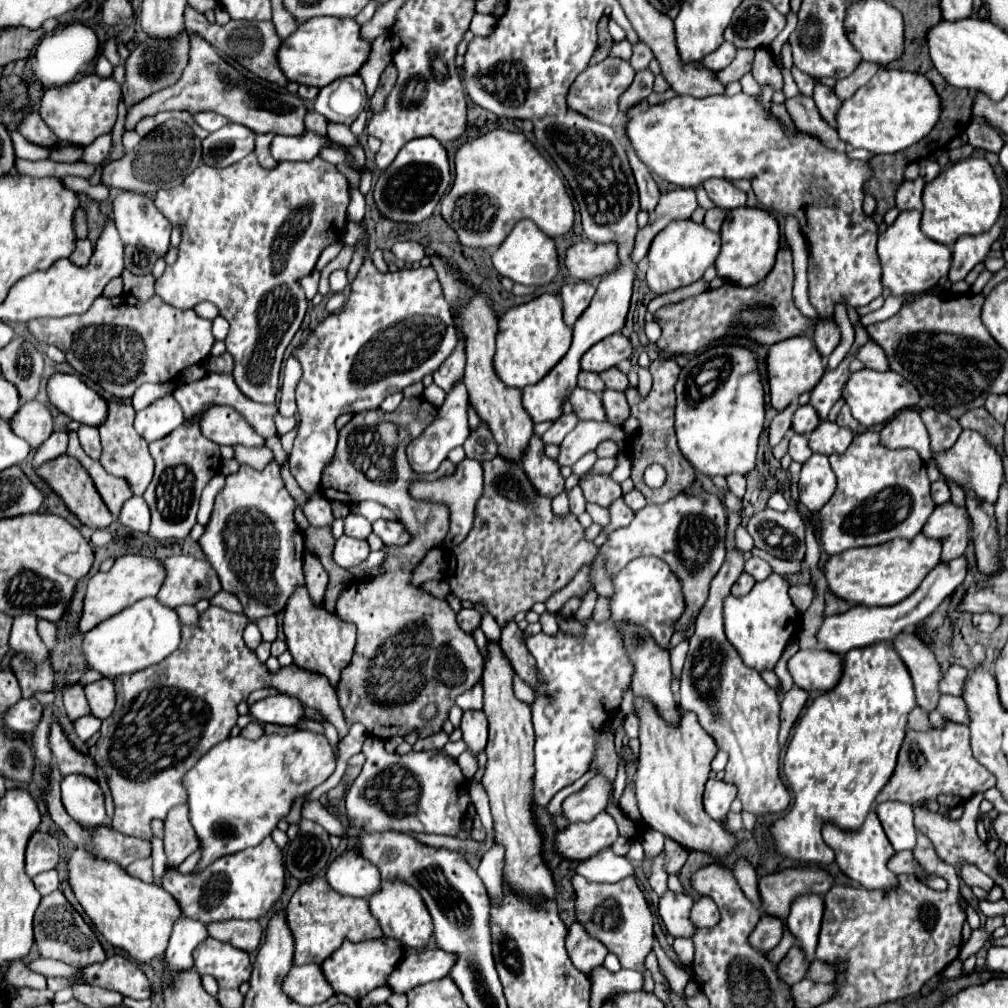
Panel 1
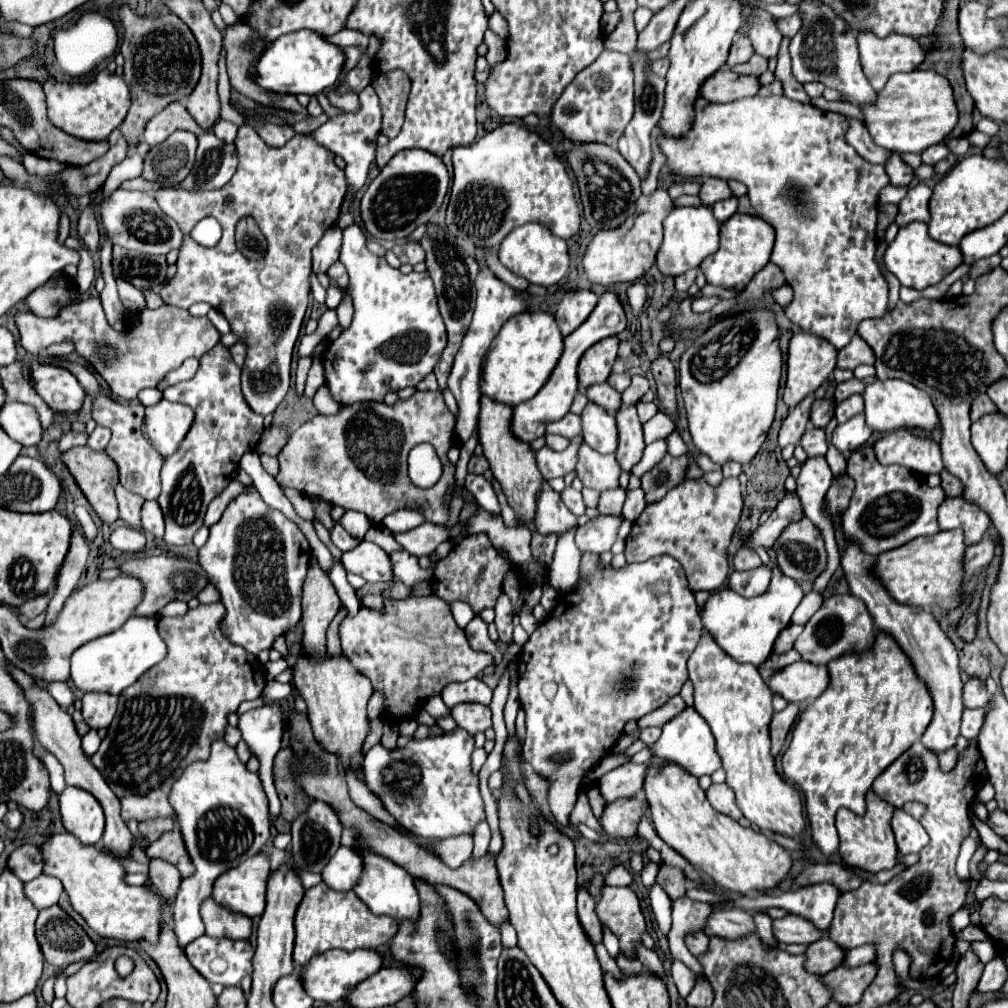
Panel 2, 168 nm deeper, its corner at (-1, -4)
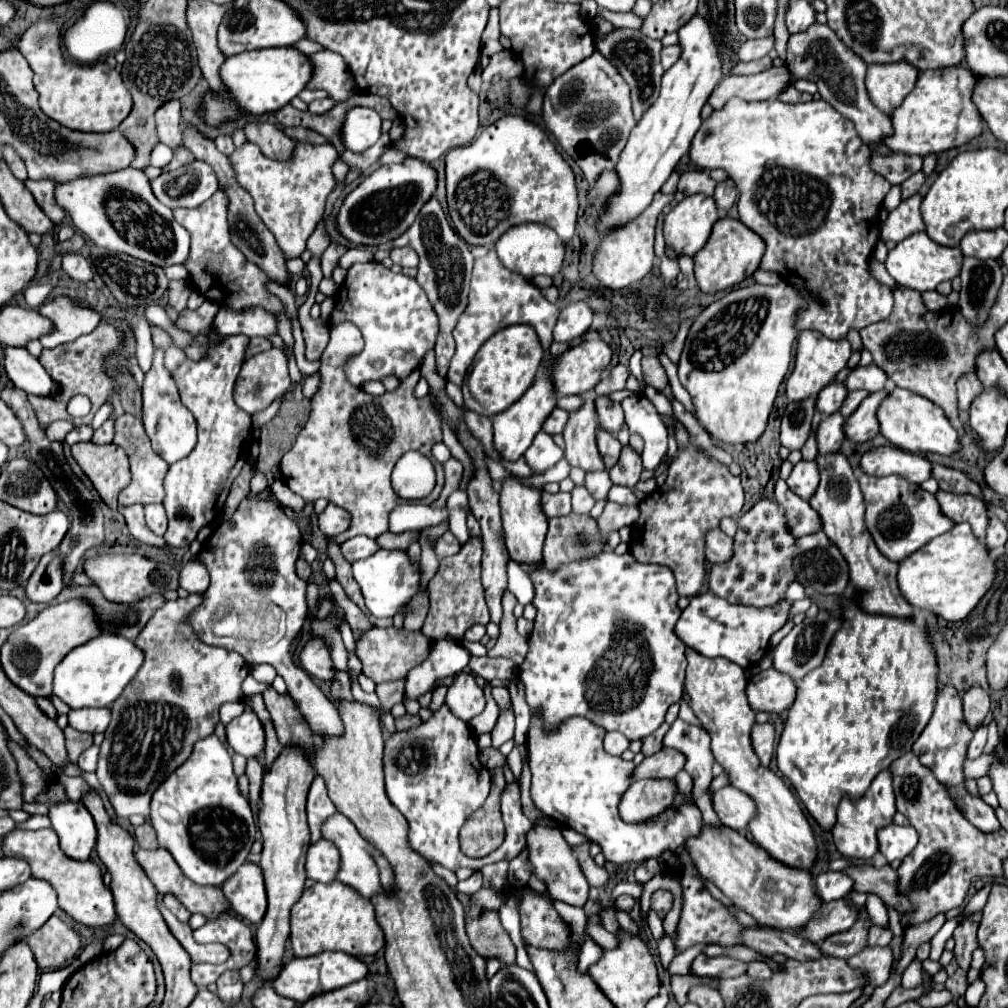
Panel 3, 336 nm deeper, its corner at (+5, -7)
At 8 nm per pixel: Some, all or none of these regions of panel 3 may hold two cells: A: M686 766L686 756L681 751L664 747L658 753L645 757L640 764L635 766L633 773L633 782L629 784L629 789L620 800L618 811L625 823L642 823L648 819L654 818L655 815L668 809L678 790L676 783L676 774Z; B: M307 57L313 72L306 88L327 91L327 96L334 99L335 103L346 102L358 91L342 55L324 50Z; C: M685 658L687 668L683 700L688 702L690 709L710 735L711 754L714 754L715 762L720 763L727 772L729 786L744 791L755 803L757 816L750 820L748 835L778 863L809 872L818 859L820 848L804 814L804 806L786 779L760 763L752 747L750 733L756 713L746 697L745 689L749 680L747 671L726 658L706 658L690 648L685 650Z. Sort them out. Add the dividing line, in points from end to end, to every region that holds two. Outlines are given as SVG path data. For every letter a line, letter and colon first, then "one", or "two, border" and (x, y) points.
A: two, border (673, 778), (651, 777), (639, 778), (633, 781)
B: one
C: one

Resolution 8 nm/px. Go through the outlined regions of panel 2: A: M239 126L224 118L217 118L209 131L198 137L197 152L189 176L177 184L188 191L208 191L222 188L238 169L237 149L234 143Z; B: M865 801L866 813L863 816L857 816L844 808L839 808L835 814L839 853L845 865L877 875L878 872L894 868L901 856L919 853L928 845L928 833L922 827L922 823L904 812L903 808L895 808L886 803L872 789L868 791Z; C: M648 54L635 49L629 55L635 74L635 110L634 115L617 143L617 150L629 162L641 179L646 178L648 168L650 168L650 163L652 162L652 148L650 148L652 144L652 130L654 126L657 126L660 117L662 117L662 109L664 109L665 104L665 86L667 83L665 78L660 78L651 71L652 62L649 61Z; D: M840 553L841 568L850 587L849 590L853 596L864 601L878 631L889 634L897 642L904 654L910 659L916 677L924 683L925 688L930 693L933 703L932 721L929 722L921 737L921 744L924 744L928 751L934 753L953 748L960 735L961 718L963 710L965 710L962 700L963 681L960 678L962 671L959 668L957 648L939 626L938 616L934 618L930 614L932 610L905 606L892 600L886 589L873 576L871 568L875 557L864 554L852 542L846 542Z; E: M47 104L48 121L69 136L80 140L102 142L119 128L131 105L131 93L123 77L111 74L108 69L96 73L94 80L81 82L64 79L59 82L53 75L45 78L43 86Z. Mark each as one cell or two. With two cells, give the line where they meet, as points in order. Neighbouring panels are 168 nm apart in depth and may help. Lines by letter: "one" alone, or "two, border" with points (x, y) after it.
A: two, border (210, 129), (218, 138), (232, 143)
B: two, border (895, 808), (892, 811), (890, 827), (900, 856)
C: one
D: one
E: one

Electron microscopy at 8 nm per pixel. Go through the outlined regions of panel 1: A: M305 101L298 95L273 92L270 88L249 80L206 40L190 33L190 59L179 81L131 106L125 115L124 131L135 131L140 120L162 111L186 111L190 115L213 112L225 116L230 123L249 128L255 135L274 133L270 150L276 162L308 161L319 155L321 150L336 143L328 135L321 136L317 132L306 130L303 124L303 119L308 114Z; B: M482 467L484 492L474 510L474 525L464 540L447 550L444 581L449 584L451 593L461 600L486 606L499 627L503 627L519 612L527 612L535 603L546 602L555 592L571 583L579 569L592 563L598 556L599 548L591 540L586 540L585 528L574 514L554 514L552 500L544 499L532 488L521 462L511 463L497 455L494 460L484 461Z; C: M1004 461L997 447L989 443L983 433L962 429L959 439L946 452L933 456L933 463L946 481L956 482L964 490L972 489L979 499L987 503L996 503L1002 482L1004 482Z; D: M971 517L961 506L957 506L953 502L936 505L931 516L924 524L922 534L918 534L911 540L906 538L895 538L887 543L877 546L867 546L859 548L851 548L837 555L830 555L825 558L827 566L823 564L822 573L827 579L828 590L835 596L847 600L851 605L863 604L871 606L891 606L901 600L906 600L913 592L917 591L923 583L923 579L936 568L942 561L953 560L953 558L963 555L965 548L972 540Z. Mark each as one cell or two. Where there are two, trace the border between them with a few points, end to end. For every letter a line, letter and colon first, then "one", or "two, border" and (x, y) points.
A: two, border (306, 131), (298, 135), (275, 135)
B: one
C: one
D: two, border (922, 533), (940, 539), (940, 558), (942, 560)

